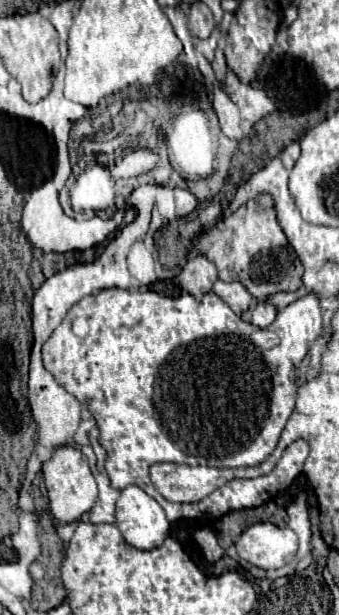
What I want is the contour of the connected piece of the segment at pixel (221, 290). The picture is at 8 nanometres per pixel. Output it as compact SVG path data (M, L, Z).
M216 281L212 287L212 293L216 293L220 299L224 299L232 311L236 311L236 315L240 315L242 311L246 311L252 303L252 295L248 293L248 289L240 283L240 281Z

